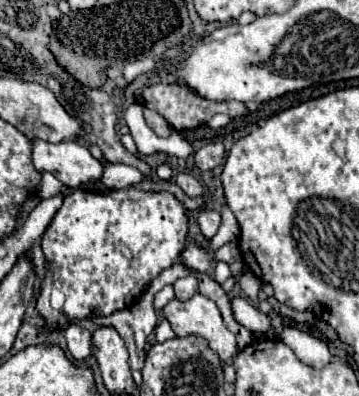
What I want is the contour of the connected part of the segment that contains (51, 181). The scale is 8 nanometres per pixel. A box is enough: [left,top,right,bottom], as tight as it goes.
[38,173,74,199]

